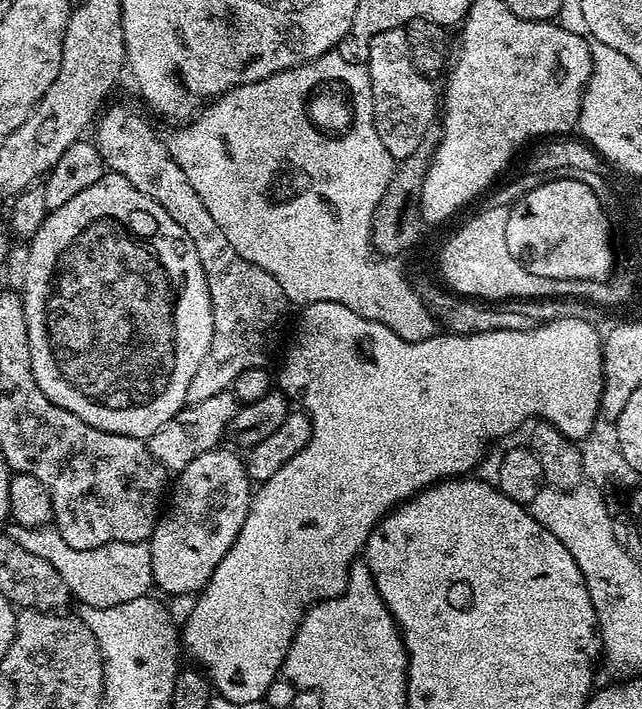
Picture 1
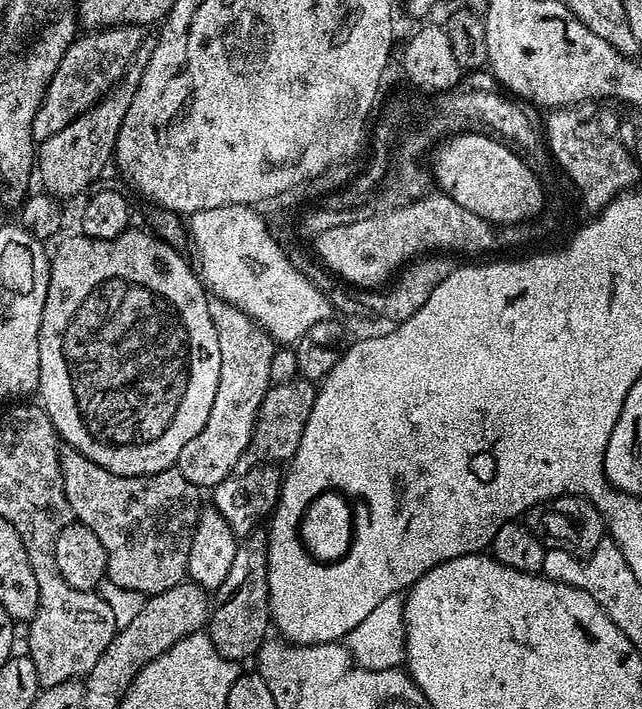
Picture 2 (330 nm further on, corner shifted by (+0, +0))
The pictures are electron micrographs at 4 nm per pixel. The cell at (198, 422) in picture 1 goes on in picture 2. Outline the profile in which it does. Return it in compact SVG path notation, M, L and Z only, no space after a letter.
M303 378L285 384L272 384L266 398L262 398L256 428L252 431L252 437L242 458L238 458L236 472L244 472L259 464L279 465L281 462L291 460L302 442L302 430L306 430L306 418L310 418L310 410L314 406L317 391L317 385L313 381Z

